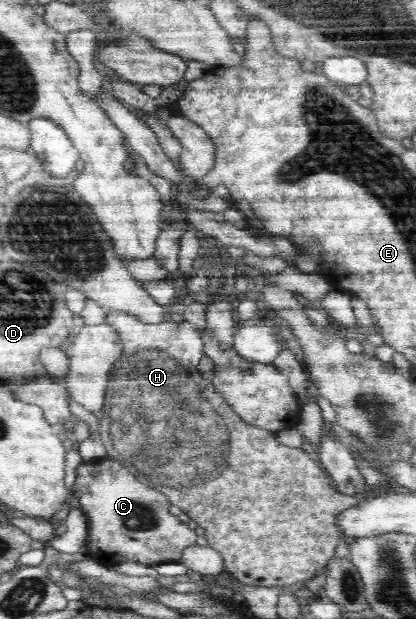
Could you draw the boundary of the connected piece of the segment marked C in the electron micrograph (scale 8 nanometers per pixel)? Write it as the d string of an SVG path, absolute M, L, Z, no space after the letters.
M103 457L95 462L82 462L76 469L77 480L72 491L79 492L80 510L87 518L88 538L85 554L88 558L108 567L114 567L128 560L141 564L157 565L165 562L179 561L185 548L195 546L197 534L187 523L179 521L178 516L169 512L172 503L165 494L157 493L152 486L141 482L131 471L127 470L113 457Z

